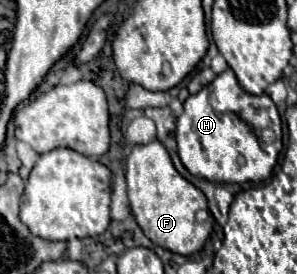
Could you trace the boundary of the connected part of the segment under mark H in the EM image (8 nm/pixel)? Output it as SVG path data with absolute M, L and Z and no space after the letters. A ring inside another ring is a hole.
M227 69L185 101L185 111L177 117L179 157L191 175L213 183L265 181L281 151L279 123L278 109L271 97L247 93L235 73ZM247 141L251 141L251 145Z

